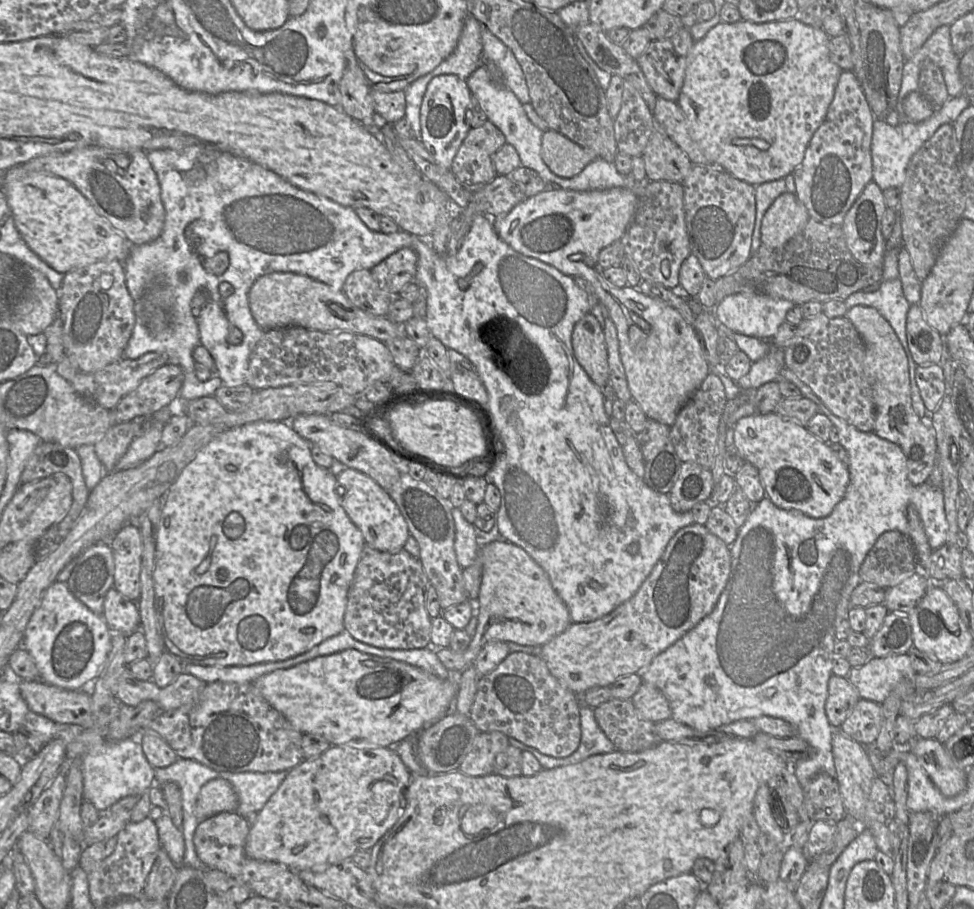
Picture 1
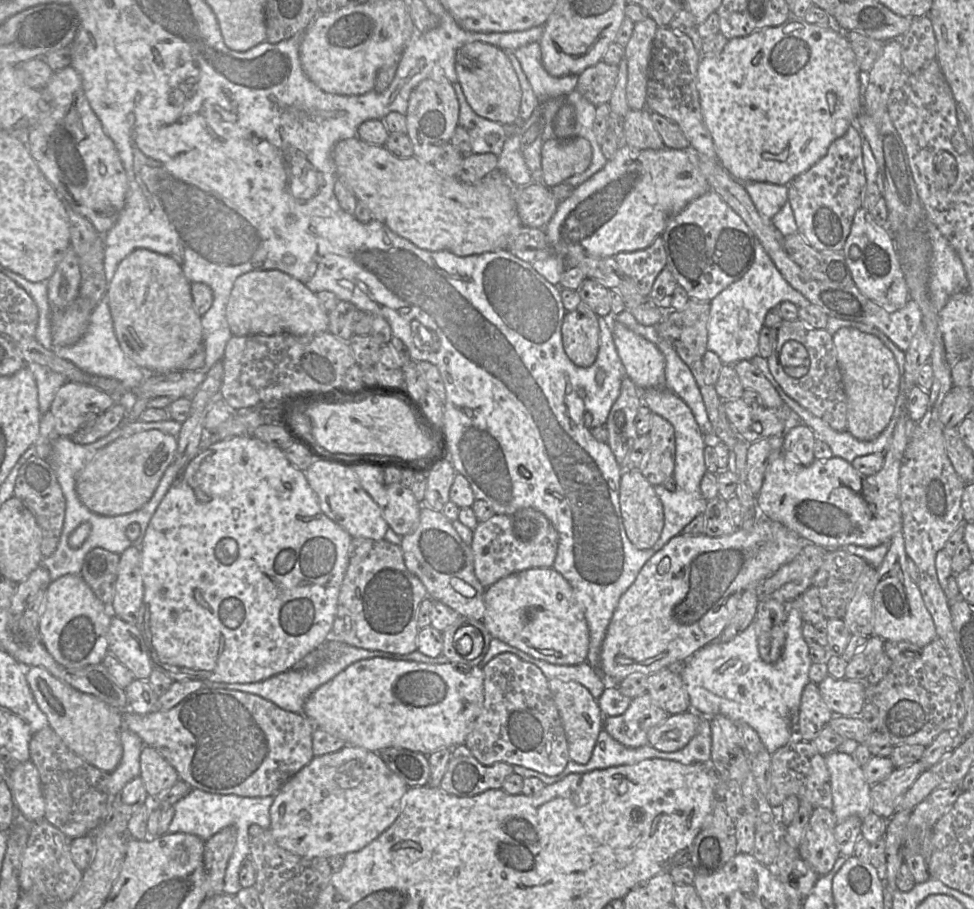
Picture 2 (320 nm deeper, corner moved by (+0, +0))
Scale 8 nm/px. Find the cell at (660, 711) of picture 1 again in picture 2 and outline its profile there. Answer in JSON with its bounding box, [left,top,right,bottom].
[647,668,690,715]

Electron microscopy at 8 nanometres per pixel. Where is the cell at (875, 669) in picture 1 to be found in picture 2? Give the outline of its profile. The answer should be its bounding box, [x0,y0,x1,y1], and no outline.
[818,675,866,716]

